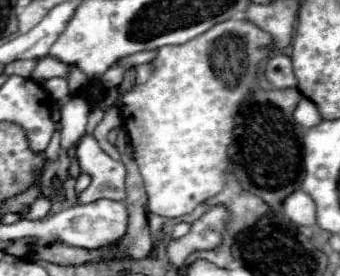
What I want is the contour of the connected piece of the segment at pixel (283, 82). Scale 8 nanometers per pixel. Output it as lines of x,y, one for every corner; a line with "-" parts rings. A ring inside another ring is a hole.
283,54
271,56
267,60
265,78
269,80
269,84
273,88
295,88
297,86
297,78
293,74
291,58
289,56
283,56

